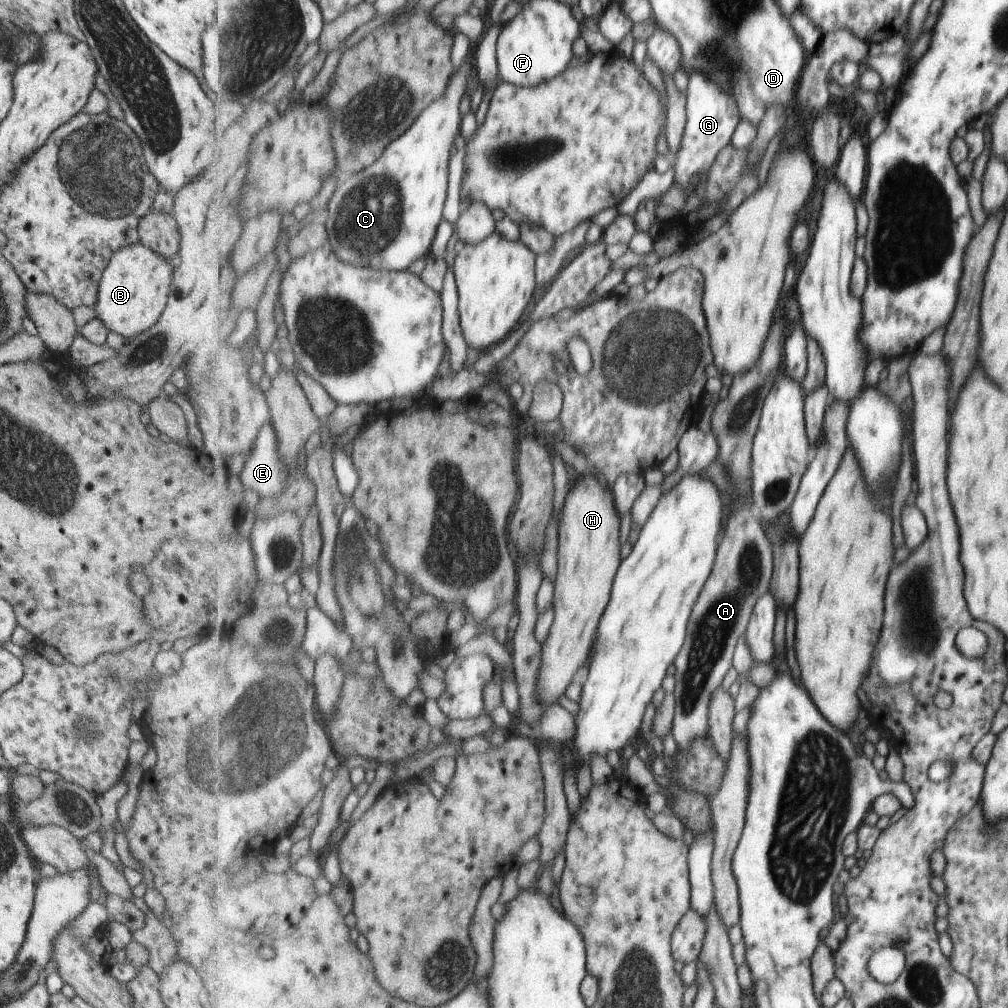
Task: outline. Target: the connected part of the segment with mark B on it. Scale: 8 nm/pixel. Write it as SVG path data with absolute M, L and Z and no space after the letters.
M137 242L120 248L107 261L107 266L103 269L98 282L96 303L93 306L96 312L95 318L101 320L108 331L119 333L126 340L132 339L155 324L166 308L172 274L173 266L167 262L167 259L144 244Z

